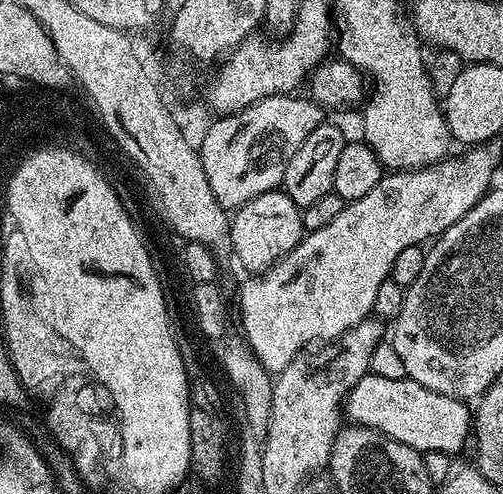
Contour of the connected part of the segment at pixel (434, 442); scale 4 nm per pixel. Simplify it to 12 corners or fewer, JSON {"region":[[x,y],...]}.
{"region":[[367,374],[343,411],[419,452],[471,435],[460,399]]}

